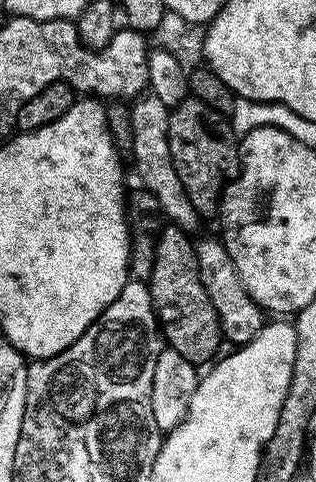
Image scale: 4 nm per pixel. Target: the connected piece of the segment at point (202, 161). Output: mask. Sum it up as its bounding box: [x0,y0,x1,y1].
[170,97,240,216]

